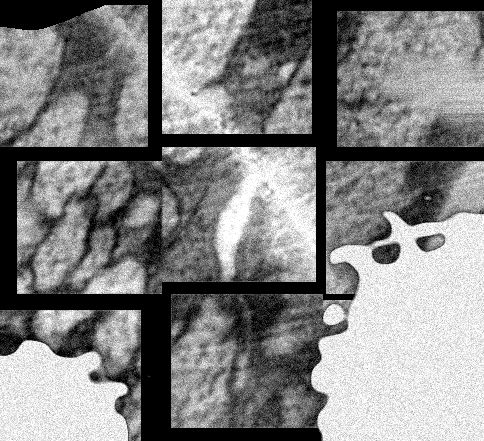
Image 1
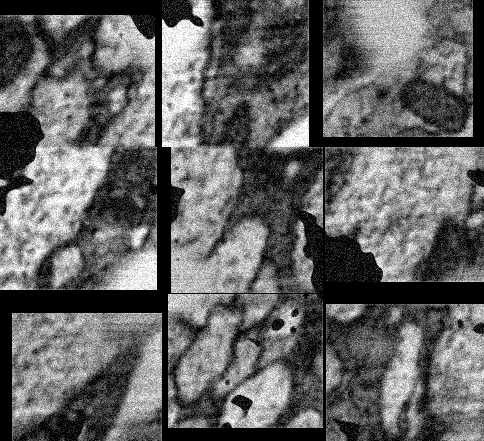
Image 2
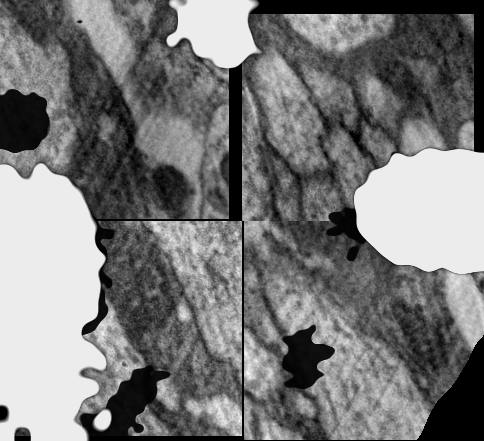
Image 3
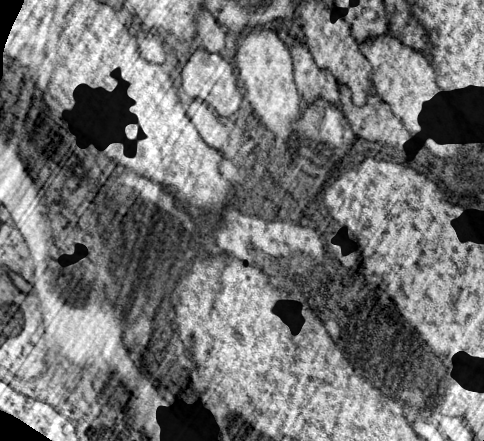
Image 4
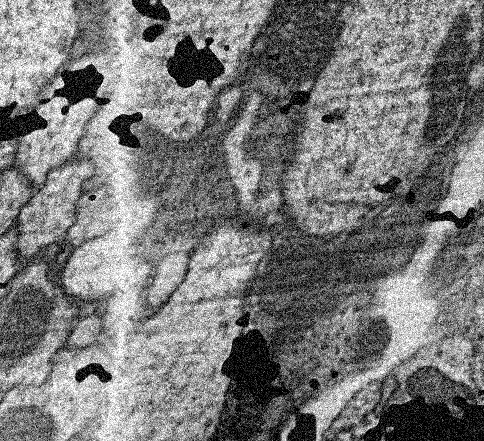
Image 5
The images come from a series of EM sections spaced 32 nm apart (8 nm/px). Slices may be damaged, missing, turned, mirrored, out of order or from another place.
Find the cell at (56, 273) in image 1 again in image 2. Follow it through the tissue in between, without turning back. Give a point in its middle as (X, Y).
(208, 359)

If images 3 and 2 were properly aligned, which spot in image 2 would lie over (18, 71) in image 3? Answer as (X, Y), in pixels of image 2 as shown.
(70, 328)

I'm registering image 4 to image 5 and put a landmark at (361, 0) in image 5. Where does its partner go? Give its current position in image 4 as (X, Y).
(388, 413)

